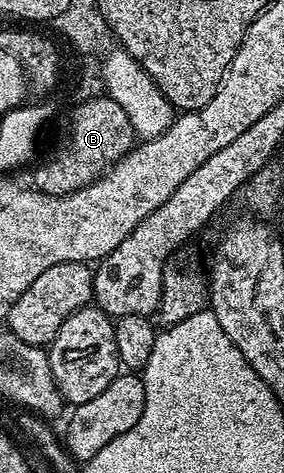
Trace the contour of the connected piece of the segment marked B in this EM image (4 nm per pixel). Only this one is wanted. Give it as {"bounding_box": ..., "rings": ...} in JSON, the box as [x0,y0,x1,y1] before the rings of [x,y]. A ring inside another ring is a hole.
{"bounding_box":[32,93,135,195],"rings":[[[102,93],[93,99],[78,102],[73,108],[75,108],[73,116],[69,119],[69,140],[66,141],[65,148],[55,152],[50,159],[43,160],[33,171],[32,186],[42,191],[44,195],[66,195],[75,193],[75,189],[83,189],[91,185],[100,175],[105,174],[110,165],[117,163],[135,146],[133,126],[127,113],[123,113],[123,105],[110,99],[108,94]]]}

